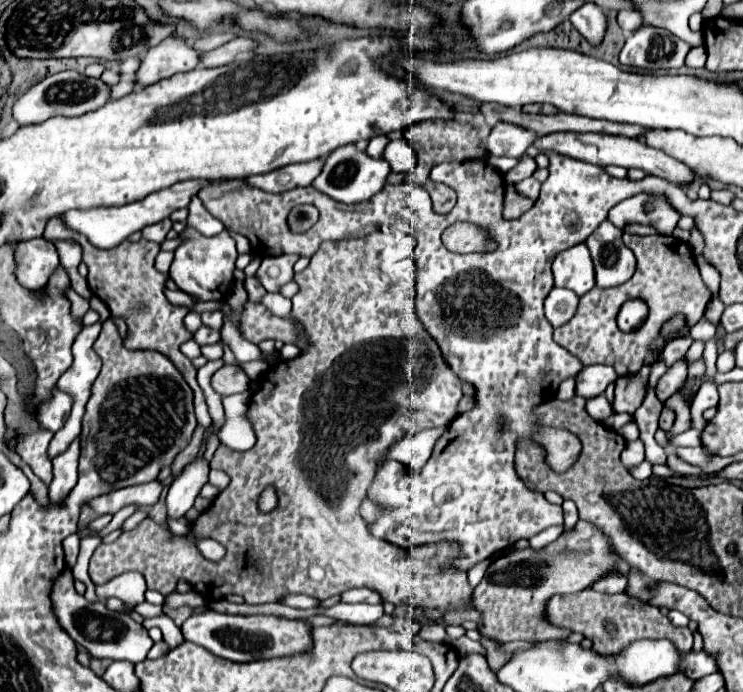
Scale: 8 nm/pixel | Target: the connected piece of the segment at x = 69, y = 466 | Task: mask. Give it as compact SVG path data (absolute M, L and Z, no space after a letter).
M79 438L71 442L71 446L53 458L53 480L49 484L49 500L51 504L61 504L73 484L77 482L77 460L79 460Z

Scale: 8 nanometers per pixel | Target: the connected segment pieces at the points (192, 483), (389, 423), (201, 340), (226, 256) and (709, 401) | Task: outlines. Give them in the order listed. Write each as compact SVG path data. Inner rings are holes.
M193 458L181 474L173 480L167 494L167 516L181 518L193 506L201 488L207 484L209 462L205 458Z
M369 234L364 239L353 240L337 240L337 242L323 242L319 246L319 250L311 256L311 264L303 270L303 274L295 274L295 282L299 284L299 292L293 296L293 316L297 320L303 322L307 334L311 336L311 346L301 352L297 358L293 360L287 360L287 362L281 362L277 364L275 368L271 368L267 372L267 376L263 374L259 378L259 388L257 392L251 396L251 404L249 404L249 410L247 410L247 418L255 430L255 436L257 436L257 442L251 450L247 452L235 452L231 448L227 448L225 444L219 444L219 448L215 450L213 454L213 460L211 460L211 468L219 468L223 470L231 482L229 486L211 502L211 506L201 512L197 516L197 520L191 524L191 532L187 536L181 536L177 538L175 534L171 534L165 526L153 522L151 518L145 518L137 528L129 530L129 532L123 532L115 542L111 544L101 544L93 556L91 556L91 564L89 564L89 576L93 580L93 584L105 584L109 582L111 578L123 574L123 572L129 572L129 570L137 570L145 576L147 580L147 588L151 590L157 590L161 592L163 596L167 596L169 592L175 590L175 584L179 578L185 578L205 600L221 600L225 596L231 596L231 594L239 594L245 598L245 604L267 604L267 602L279 602L283 600L285 596L289 594L307 594L307 596L313 596L317 600L327 600L329 596L335 596L335 594L341 594L349 588L371 588L371 590L377 590L381 592L383 600L385 602L391 602L391 604L403 604L405 600L409 600L409 604L433 604L433 608L455 608L457 604L465 604L465 600L469 600L469 592L471 592L471 586L467 579L467 571L459 572L453 570L451 562L459 555L459 544L456 542L438 542L433 546L425 546L425 548L419 548L415 552L405 552L403 548L397 548L385 540L379 540L375 538L371 532L369 532L369 526L367 522L361 518L359 514L359 506L363 500L367 500L367 492L369 492L369 486L379 470L379 466L383 464L385 460L385 450L389 446L393 446L395 442L399 442L405 434L413 434L417 430L423 430L423 428L433 428L433 426L443 426L443 424L449 424L455 416L455 410L457 410L457 404L461 400L461 386L463 386L463 380L447 366L447 362L443 360L443 354L437 346L437 342L429 336L429 332L425 330L425 326L419 322L419 320L407 320L407 312L403 310L403 292L395 290L389 276L383 274L381 270L381 240L377 234ZM407 328L413 328L415 334L407 334ZM413 376L415 380L423 380L423 388L417 386L417 394L421 396L421 408L429 414L431 412L431 404L425 404L423 406L423 400L425 402L435 402L435 414L433 416L407 416L407 412L393 402L391 398L391 392L393 392L393 386L399 384L401 378L409 378ZM325 442L327 442L327 480L325 480L325 468L323 468L323 454L325 454ZM267 484L273 484L277 488L277 494L279 494L279 504L273 512L269 514L261 514L257 512L257 496L261 494L261 490L267 486ZM197 538L213 538L217 540L221 546L225 546L225 556L219 560L219 562L211 562L207 560L195 546L195 540Z
M201 326L197 332L195 332L195 342L197 344L217 344L221 342L221 334L217 330L211 330L207 326Z
M188 226L182 235L185 235L185 242L181 242L181 246L175 250L175 260L173 260L171 270L169 270L169 276L173 278L173 282L183 292L195 294L203 302L227 298L231 282L233 282L235 260L238 256L235 240L226 230L218 236L205 237Z
M705 382L705 386L701 386L701 388L699 388L699 392L697 392L695 400L693 400L693 406L691 406L691 414L693 414L693 428L701 430L701 428L707 424L707 422L703 420L703 416L701 416L701 414L703 414L707 408L717 406L717 400L719 400L719 396L717 396L717 388L715 388L715 384Z

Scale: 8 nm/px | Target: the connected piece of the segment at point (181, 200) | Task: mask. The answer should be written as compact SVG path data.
M209 180L177 182L177 184L173 184L173 188L153 192L145 200L131 202L131 204L125 204L125 206L95 206L95 208L87 208L87 210L69 210L69 212L63 214L63 220L65 220L67 228L73 228L73 230L79 230L81 234L85 234L93 246L97 246L97 248L115 248L123 240L127 240L133 232L143 230L149 224L155 224L155 222L161 222L161 220L169 218L169 214L173 210L187 208L191 198L197 196L197 192L201 188L205 188L205 184L211 184L211 182Z

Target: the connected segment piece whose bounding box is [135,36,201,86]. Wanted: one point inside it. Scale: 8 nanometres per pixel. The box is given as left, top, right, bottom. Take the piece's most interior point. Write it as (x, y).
(174, 55)

